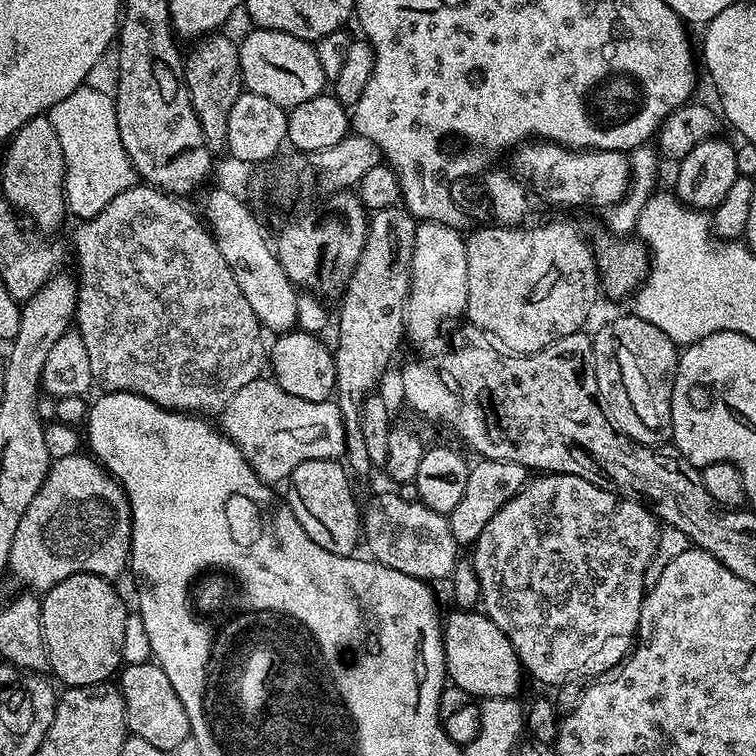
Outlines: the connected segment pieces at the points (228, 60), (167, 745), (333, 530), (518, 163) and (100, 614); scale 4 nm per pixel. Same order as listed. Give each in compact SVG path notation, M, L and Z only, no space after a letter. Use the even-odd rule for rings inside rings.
M209 34L197 39L191 45L192 53L187 53L184 62L184 81L190 90L190 102L194 106L194 114L198 114L198 122L202 122L202 134L206 134L206 146L213 154L220 154L228 146L228 127L230 126L230 110L234 102L238 102L244 79L240 73L240 49L237 41L224 34Z
M156 663L124 664L118 672L118 687L126 706L128 730L131 735L146 738L150 746L158 746L158 750L162 750L165 754L174 753L182 742L191 737L190 718L186 718L186 709L182 707L182 701L178 699L174 686L170 686L170 678L166 678L166 673Z
M311 460L302 462L288 477L286 502L302 522L302 530L310 534L322 550L330 550L330 554L351 556L362 544L362 508L356 505L356 496L352 493L352 484L348 481L350 472L340 460Z
M536 138L519 145L511 156L512 175L526 182L527 187L548 204L561 204L564 208L596 207L605 210L623 199L629 191L628 152L564 148L553 140Z
M83 572L58 582L43 593L40 609L48 667L51 675L61 680L61 685L90 686L103 680L111 681L117 675L124 658L122 637L126 634L130 608L112 587L104 577Z

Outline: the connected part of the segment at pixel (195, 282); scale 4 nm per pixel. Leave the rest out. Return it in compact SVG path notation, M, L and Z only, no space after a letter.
M133 186L97 216L75 225L80 293L74 324L90 353L92 379L101 389L133 392L173 412L216 414L242 386L261 379L260 371L266 368L265 333L205 221L184 203L158 188Z

